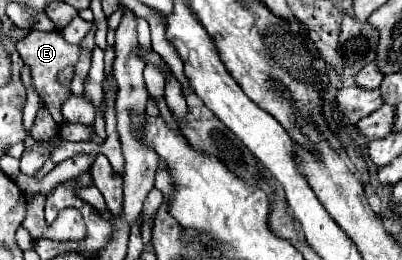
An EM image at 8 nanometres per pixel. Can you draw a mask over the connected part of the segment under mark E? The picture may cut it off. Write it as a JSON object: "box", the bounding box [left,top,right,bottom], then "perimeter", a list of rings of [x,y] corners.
{"box":[17,30,79,116],"perimeter":[[[31,30],[23,40],[17,42],[17,50],[19,50],[23,62],[29,66],[31,80],[33,80],[33,88],[39,94],[39,98],[43,100],[45,108],[51,112],[51,116],[61,116],[59,108],[71,96],[71,92],[69,92],[67,86],[61,86],[57,82],[57,74],[63,68],[77,64],[77,60],[79,60],[79,46],[65,42],[59,32],[39,32],[39,30]]]}

